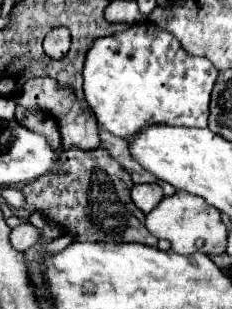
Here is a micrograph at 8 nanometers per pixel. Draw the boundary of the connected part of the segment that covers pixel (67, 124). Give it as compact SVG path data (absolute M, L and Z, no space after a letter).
M41 77L41 79L31 79L23 85L19 97L17 97L17 105L25 107L25 109L41 109L45 113L49 113L51 117L55 117L59 133L61 133L61 147L67 151L71 147L79 147L83 151L93 151L99 147L99 135L97 135L97 119L93 115L93 111L87 107L87 103L79 103L75 99L75 95L71 93L71 89L61 89L57 87L57 83L49 77Z

